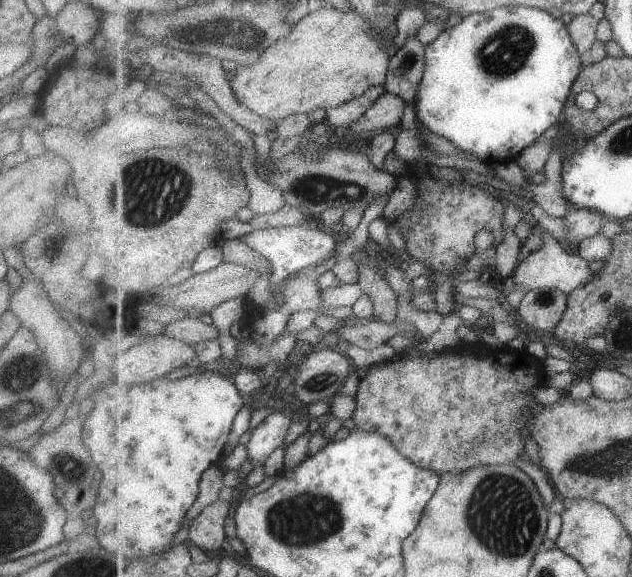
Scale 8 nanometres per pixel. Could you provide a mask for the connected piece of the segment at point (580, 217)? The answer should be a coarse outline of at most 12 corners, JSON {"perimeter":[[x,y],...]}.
{"perimeter":[[581,207],[565,218],[569,240],[580,245],[597,236],[609,220],[602,211]]}

